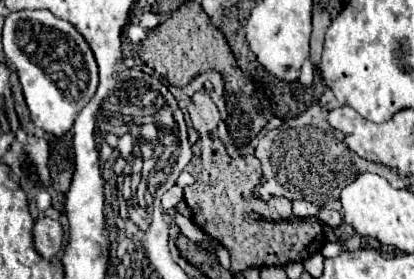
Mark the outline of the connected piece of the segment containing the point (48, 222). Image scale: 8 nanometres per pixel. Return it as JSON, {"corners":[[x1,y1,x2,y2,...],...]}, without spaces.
{"corners":[[41,216,33,224,33,244,41,258,51,260,63,244,63,228,57,220,49,216]]}

